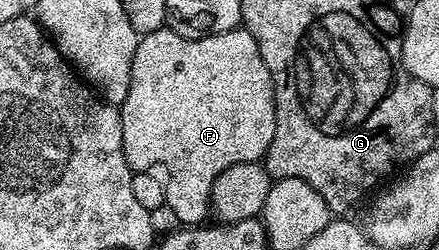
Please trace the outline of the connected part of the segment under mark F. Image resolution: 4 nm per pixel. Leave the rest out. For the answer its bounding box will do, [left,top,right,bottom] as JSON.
[120,27,276,227]

